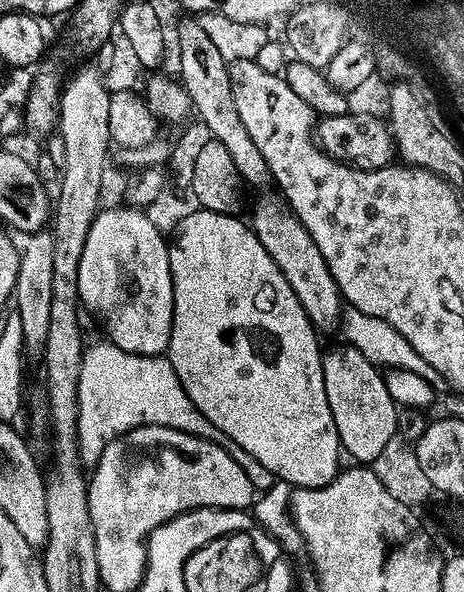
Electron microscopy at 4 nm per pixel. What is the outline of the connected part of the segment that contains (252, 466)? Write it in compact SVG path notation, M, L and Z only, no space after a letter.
M109 343L94 345L91 349L89 346L83 352L82 370L78 376L78 456L83 466L97 465L98 457L109 441L114 441L122 434L129 433L130 430L141 425L159 425L176 431L184 431L193 437L202 437L206 441L214 441L221 449L228 451L228 455L232 455L232 459L236 459L236 463L240 463L240 467L244 467L244 475L248 475L248 479L256 491L265 491L274 486L276 479L272 475L272 471L268 471L268 467L264 467L264 463L252 459L252 455L248 455L248 451L244 451L244 447L240 447L235 441L228 439L228 435L224 435L224 431L217 429L194 406L192 399L188 399L169 356L145 357L135 353L125 353L120 351L120 347Z

